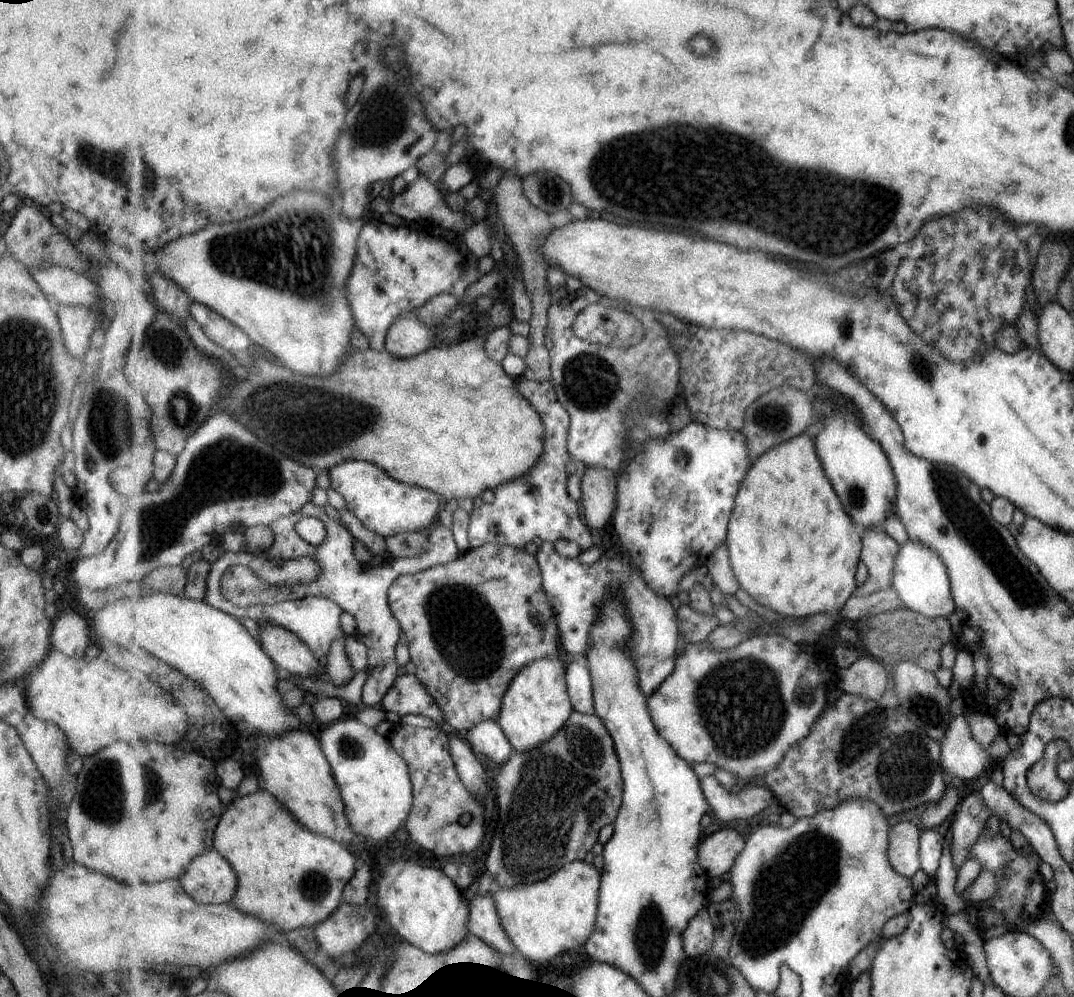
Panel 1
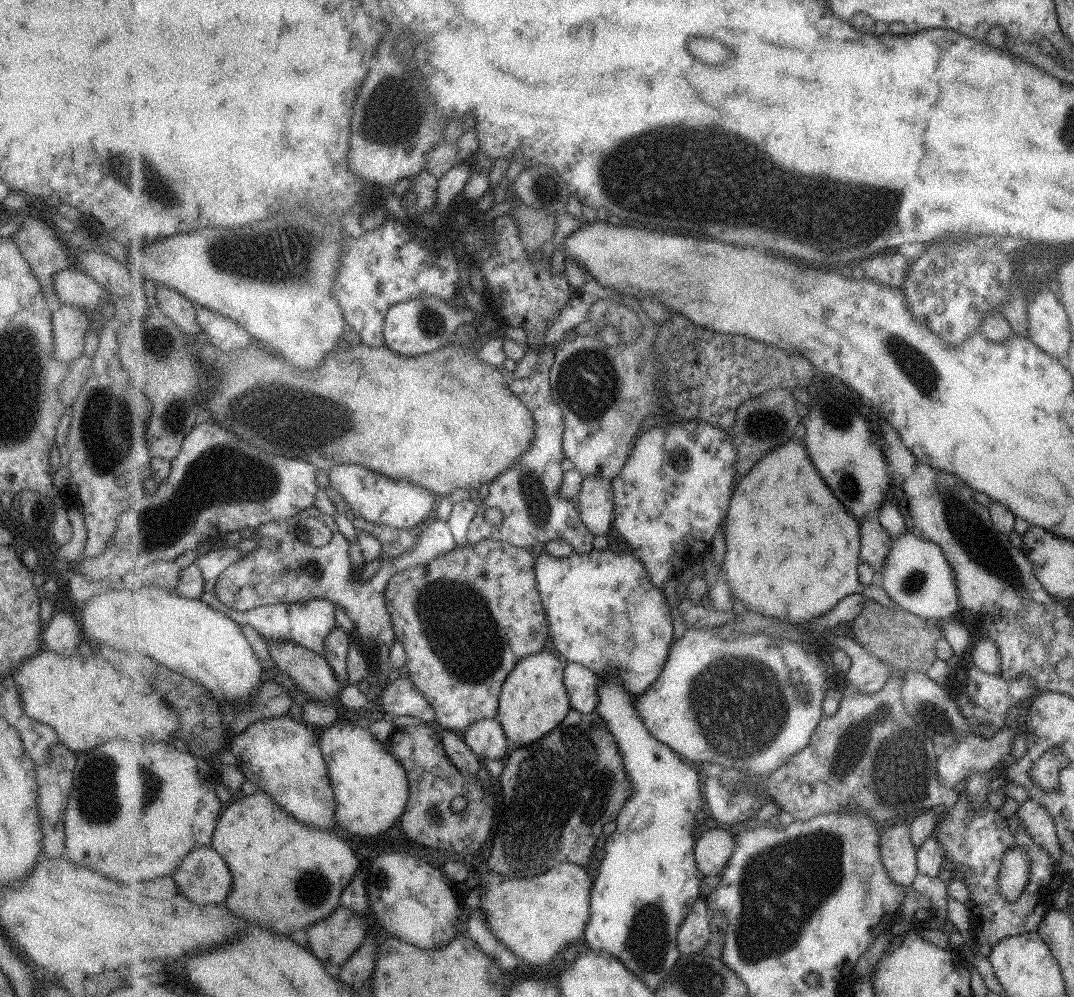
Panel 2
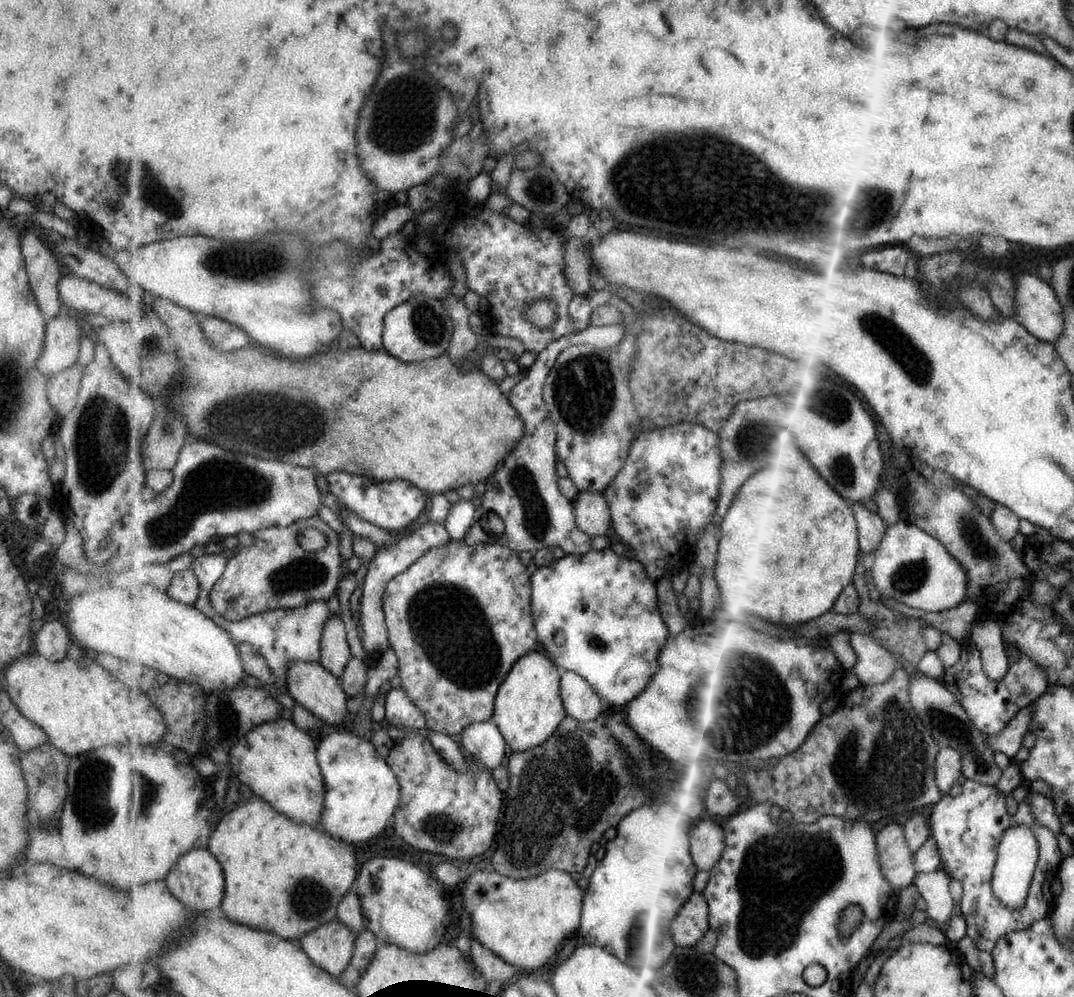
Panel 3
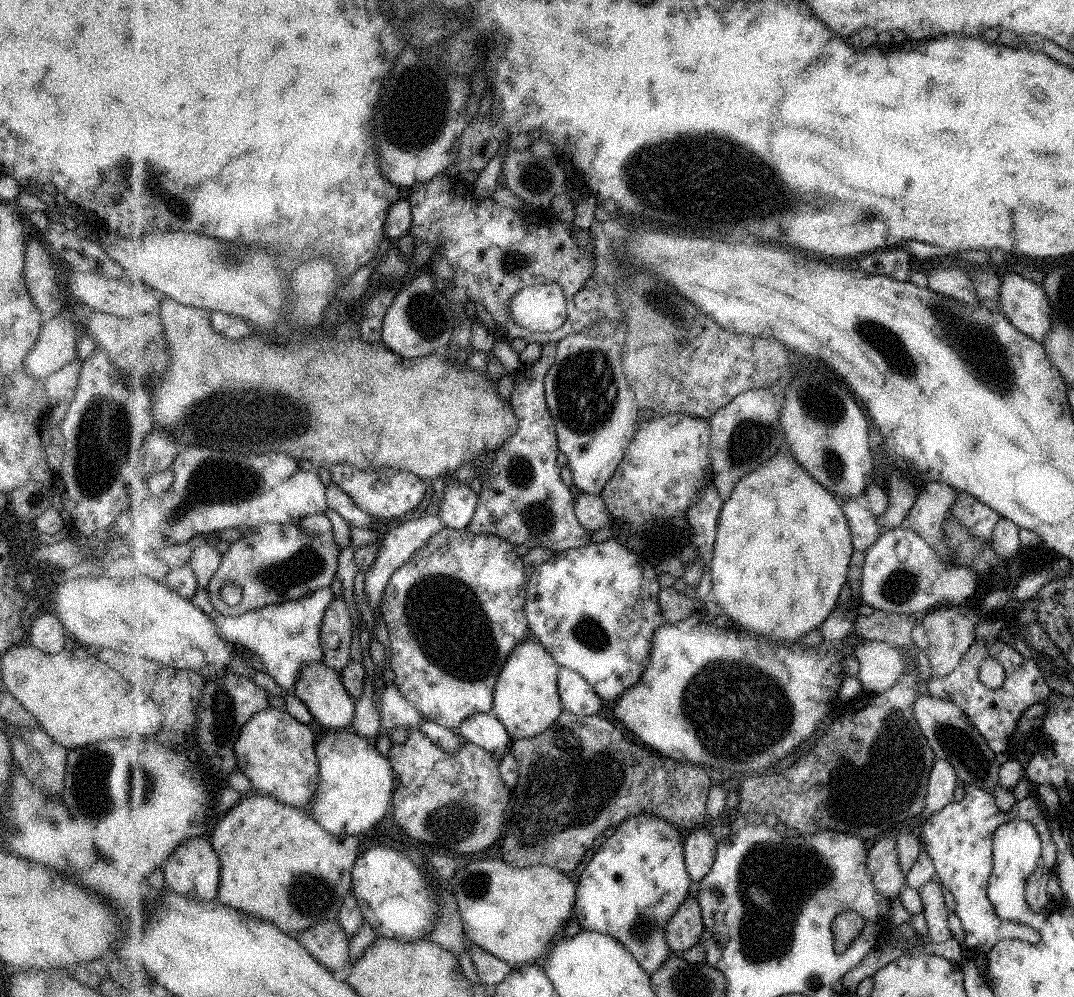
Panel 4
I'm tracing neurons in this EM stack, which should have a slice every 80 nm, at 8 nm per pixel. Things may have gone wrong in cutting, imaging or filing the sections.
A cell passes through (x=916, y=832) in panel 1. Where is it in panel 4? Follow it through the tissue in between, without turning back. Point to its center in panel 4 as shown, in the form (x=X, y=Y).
(x=885, y=864)

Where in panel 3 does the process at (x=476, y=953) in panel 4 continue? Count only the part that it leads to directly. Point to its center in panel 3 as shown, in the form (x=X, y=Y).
(x=496, y=969)

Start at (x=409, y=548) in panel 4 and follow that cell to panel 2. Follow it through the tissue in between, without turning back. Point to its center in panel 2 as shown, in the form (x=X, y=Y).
(x=284, y=570)

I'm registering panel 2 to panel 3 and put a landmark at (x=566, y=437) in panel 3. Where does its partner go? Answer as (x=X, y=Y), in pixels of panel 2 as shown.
(x=567, y=431)

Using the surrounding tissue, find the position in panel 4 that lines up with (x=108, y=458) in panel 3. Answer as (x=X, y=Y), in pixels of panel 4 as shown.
(x=109, y=452)

